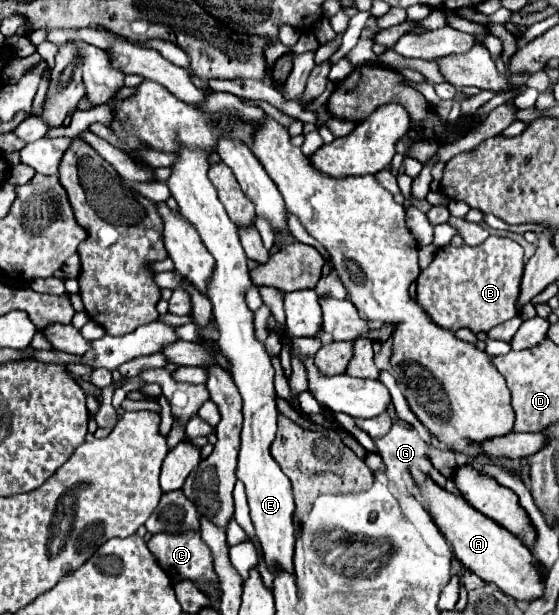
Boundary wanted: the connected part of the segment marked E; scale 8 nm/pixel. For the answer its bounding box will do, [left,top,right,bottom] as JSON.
[168,148,294,574]

